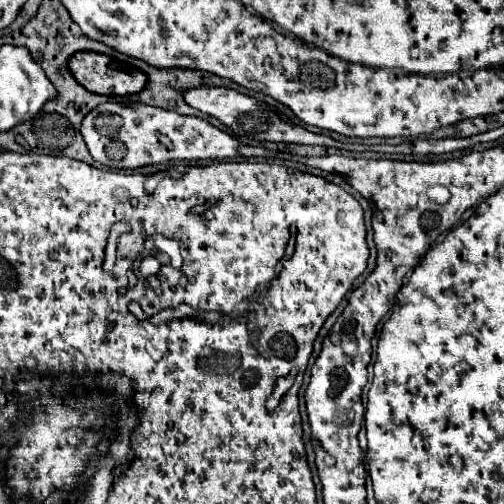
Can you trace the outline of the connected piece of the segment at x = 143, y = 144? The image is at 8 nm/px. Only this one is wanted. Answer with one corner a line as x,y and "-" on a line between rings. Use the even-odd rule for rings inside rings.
104,103
94,107
82,123
82,137
88,145
94,161
116,167
136,169
154,163
167,163
172,159
232,159
238,155
256,157
256,147
246,147
226,131
220,131
202,117
184,117
176,111
164,111
148,105
126,107
120,103
-
156,133
164,133
172,141
172,149
166,149

